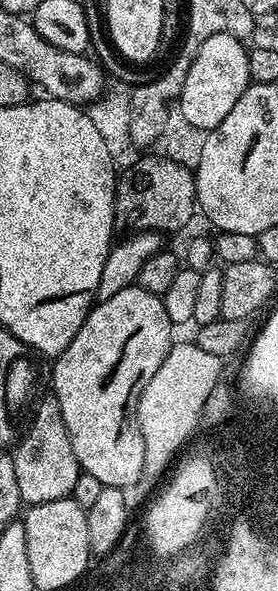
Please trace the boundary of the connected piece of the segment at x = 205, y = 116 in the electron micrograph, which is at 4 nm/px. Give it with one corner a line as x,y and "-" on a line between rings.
233,34
212,35
199,49
195,61
183,82
179,98
179,115
193,127
206,131
219,127
227,119
227,111
239,103
239,95
250,87
247,59
249,49
246,42

